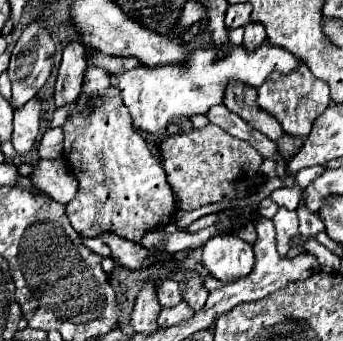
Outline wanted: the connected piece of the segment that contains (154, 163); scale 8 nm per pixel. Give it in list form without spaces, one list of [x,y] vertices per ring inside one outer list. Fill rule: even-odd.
[[[87,67],[75,113],[65,121],[63,135],[63,159],[79,181],[77,195],[67,203],[67,217],[81,237],[115,233],[141,243],[147,231],[171,221],[175,197],[161,161],[131,125],[131,115],[105,69]],[[89,100],[95,109],[85,108]]]

